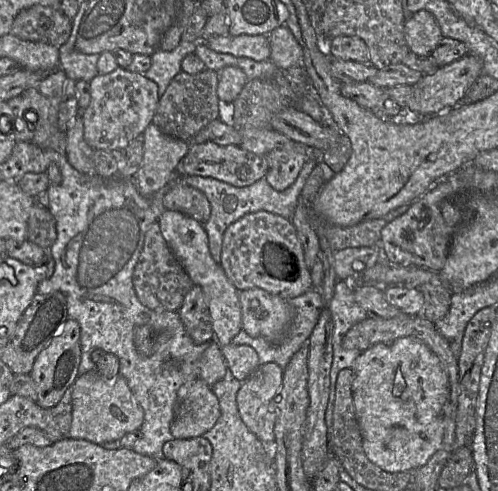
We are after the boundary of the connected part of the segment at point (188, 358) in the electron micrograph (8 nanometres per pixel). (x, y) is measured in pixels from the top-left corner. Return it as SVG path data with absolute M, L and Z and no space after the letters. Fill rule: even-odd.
M131 284L131 290L126 289L128 295L123 295L128 311L125 318L115 329L112 345L120 345L119 350L111 351L119 359L119 373L127 384L144 411L144 420L139 431L139 439L132 449L142 455L149 456L156 461L163 459L163 445L172 440L170 428L175 417L175 404L179 388L187 381L198 378L198 361L202 353L209 346L208 342L196 344L187 334L178 311L156 311L144 306L138 299ZM147 325L155 329L158 335L157 350L150 356L141 355L134 344L134 330L138 326Z

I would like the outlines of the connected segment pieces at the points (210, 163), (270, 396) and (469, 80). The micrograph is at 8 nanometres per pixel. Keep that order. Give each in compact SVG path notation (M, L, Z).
M205 142L189 147L186 155L178 162L175 173L178 176L211 177L235 187L247 187L265 177L267 169L264 156L250 153L239 146L220 146L213 142Z
M276 363L259 365L243 381L236 394L241 419L248 429L272 449L275 442L276 396L282 385L283 369Z
M466 54L450 64L439 67L432 74L423 74L421 79L413 85L414 97L410 100L409 109L406 113L417 112L427 116L452 109L462 103L465 94L482 73L482 61L476 56Z

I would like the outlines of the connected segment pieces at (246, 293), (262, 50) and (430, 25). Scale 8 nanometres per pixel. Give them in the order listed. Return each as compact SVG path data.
M260 288L239 291L242 329L251 337L279 343L294 317L288 300Z
M269 34L219 35L205 41L207 46L220 53L236 57L248 57L256 61L267 60L271 49Z
M420 10L404 23L404 34L409 51L418 56L429 56L443 38L434 16Z

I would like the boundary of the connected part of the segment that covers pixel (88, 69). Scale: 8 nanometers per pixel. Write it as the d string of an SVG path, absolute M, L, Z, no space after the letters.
M74 29L65 45L59 47L59 66L68 78L90 82L98 75L97 61L100 54L84 54L75 48L78 29Z

